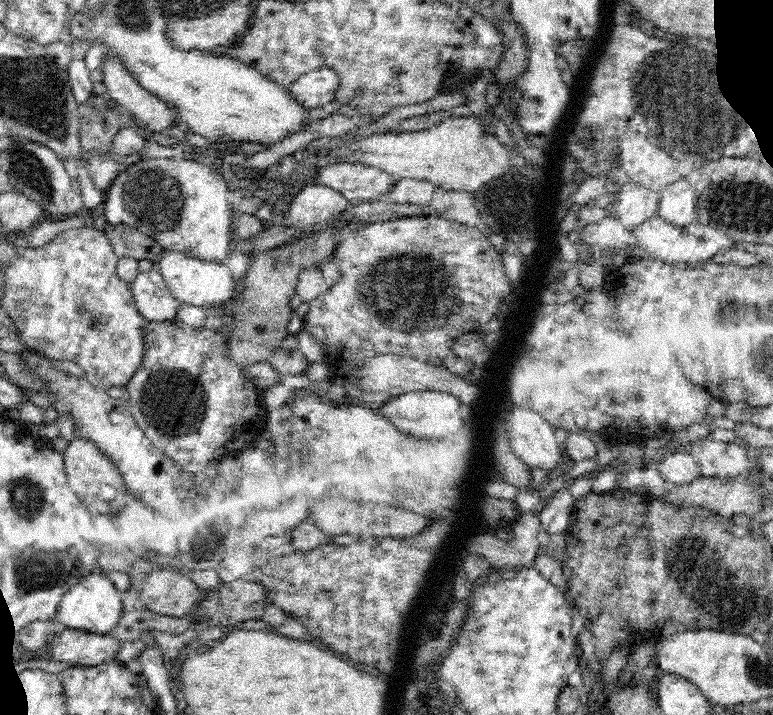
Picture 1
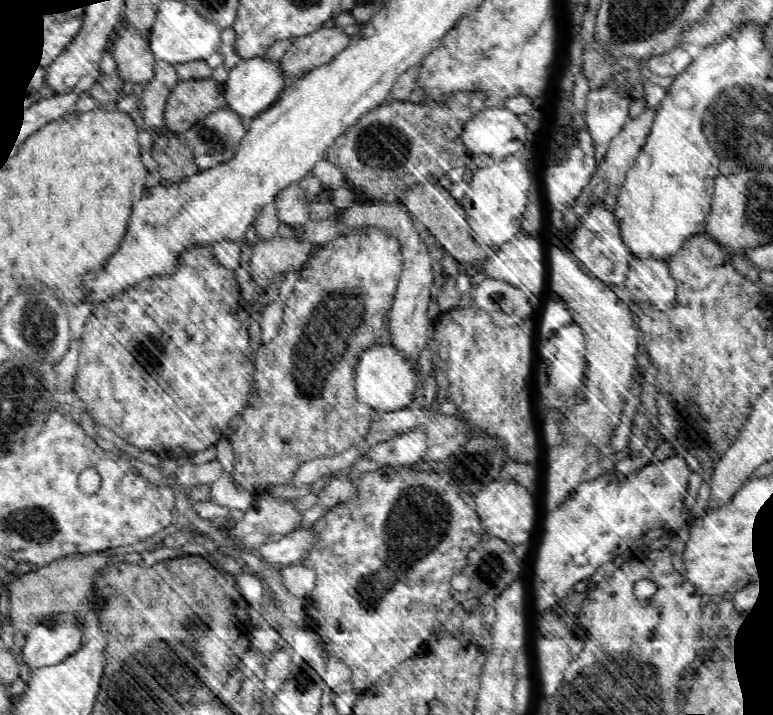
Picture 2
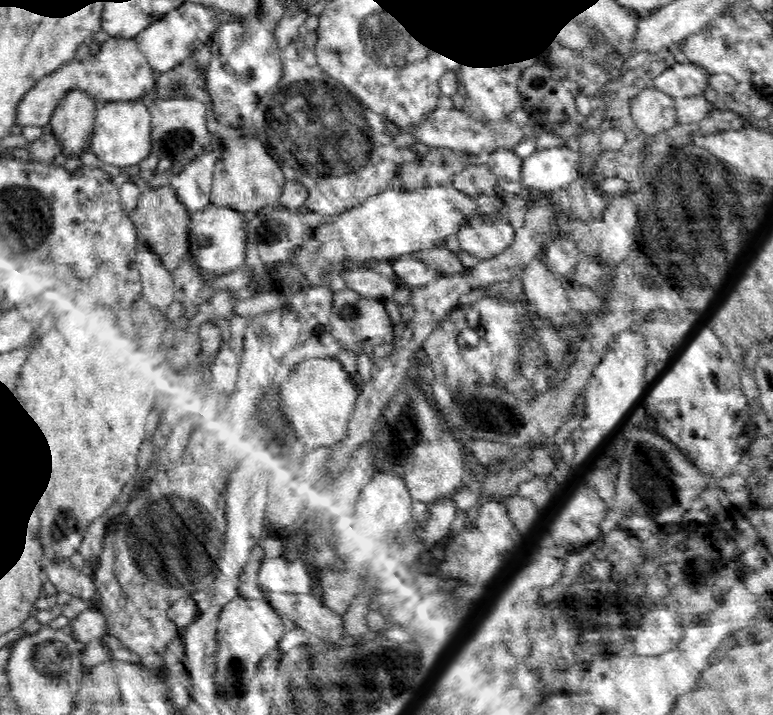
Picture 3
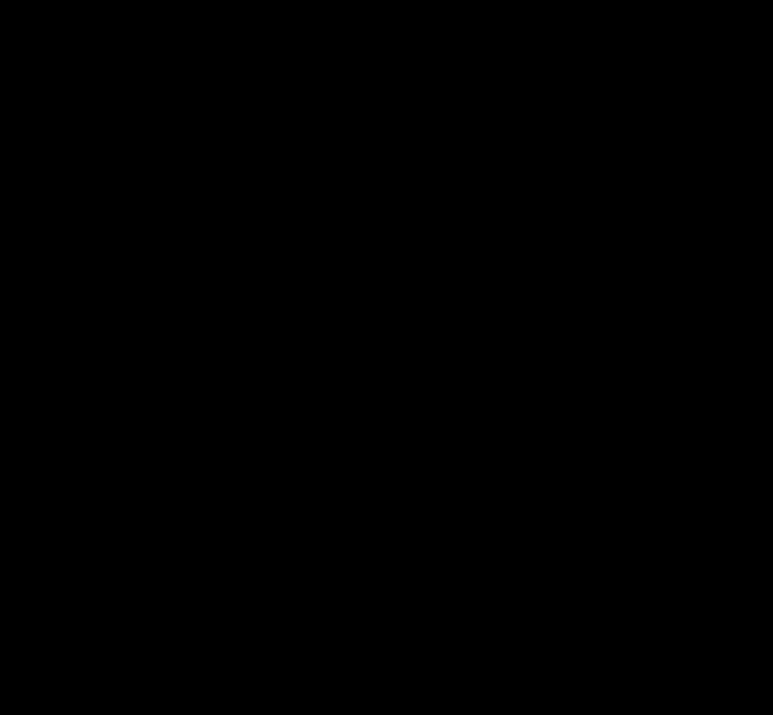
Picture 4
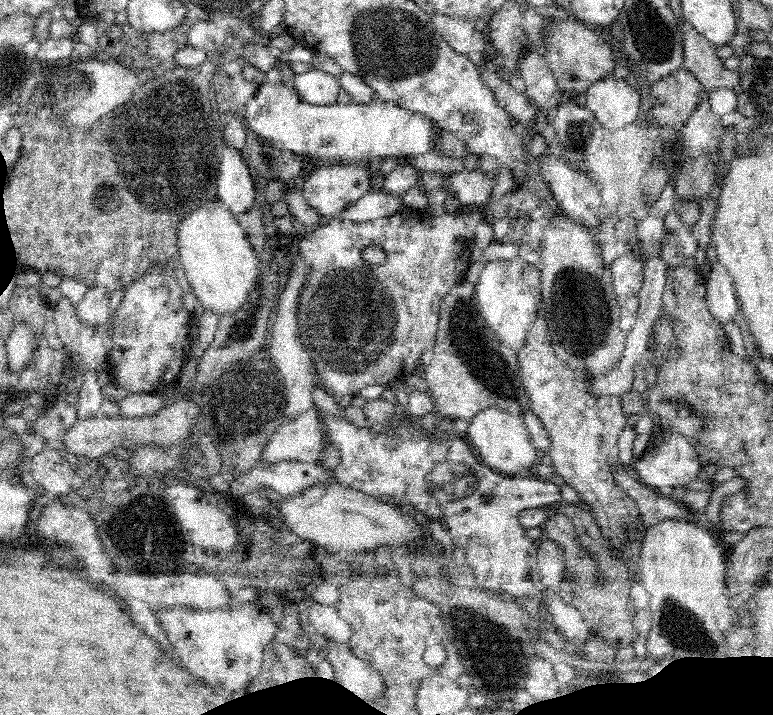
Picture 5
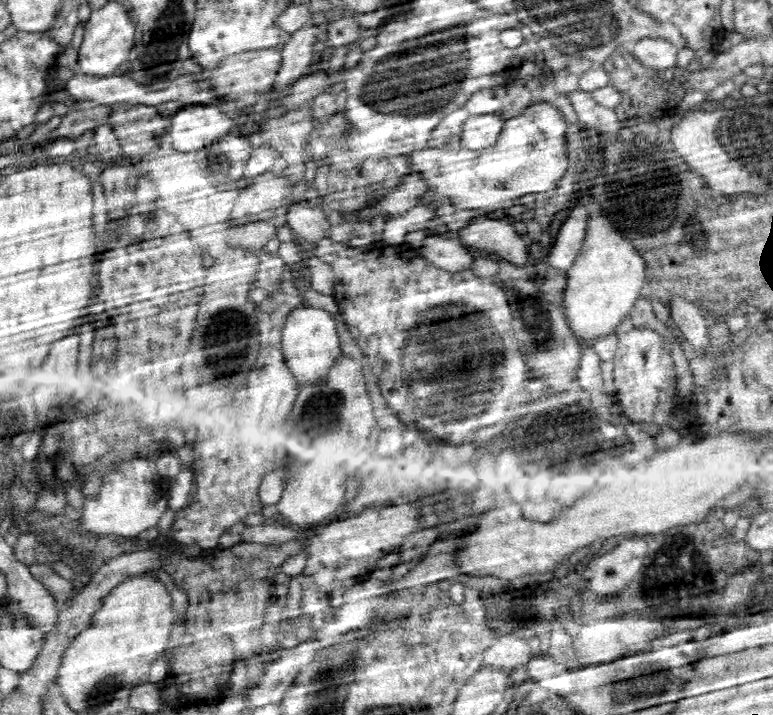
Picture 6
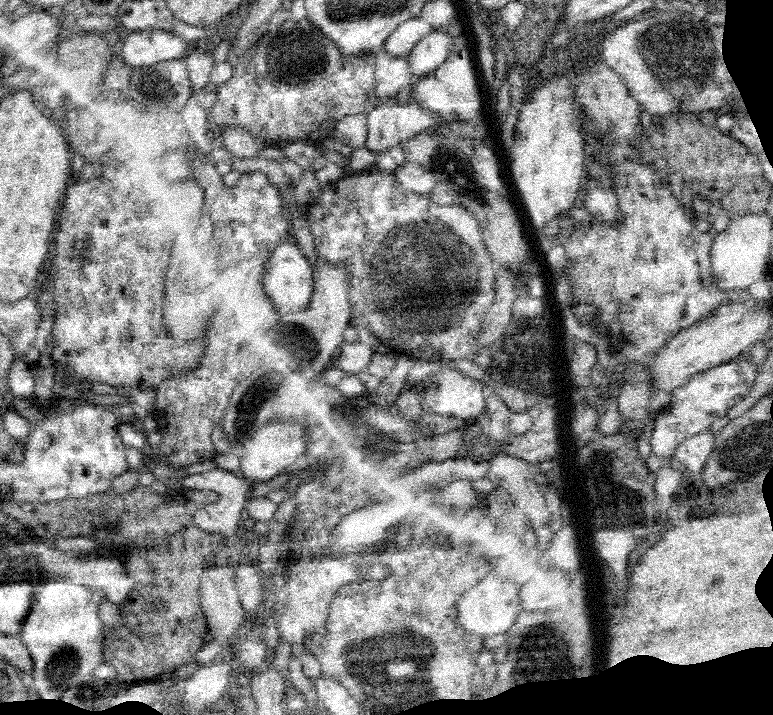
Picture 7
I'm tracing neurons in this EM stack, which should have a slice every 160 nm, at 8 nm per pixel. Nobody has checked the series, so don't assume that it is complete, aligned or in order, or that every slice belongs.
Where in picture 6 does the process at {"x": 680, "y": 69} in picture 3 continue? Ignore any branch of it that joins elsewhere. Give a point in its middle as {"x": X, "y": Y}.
{"x": 658, "y": 53}

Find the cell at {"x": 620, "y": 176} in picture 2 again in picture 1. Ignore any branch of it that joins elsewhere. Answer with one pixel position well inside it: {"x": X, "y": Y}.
{"x": 156, "y": 115}

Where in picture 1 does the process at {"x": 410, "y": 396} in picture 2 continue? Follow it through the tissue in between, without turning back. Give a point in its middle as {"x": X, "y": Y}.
{"x": 430, "y": 412}

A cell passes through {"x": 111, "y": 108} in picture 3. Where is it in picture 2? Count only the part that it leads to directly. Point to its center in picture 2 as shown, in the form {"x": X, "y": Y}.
{"x": 180, "y": 35}

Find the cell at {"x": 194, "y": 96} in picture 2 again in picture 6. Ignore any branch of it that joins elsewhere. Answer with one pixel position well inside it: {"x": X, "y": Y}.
{"x": 139, "y": 127}

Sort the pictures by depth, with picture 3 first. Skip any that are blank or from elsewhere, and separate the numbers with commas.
3, 5, 6, 7, 1, 2

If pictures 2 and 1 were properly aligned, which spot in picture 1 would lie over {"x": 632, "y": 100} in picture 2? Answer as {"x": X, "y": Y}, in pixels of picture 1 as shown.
{"x": 114, "y": 114}

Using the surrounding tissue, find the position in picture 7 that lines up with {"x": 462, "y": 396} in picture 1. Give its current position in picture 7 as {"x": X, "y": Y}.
{"x": 320, "y": 322}

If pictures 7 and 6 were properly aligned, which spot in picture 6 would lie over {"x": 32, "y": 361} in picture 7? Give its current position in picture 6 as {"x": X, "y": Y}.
{"x": 75, "y": 405}

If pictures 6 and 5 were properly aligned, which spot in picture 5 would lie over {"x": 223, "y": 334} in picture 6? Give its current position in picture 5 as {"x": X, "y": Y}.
{"x": 581, "y": 297}

